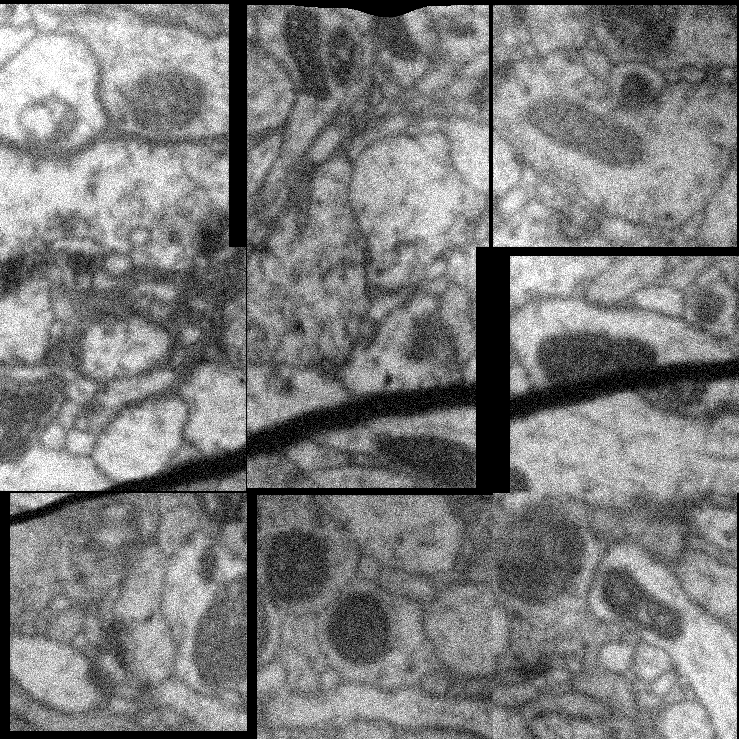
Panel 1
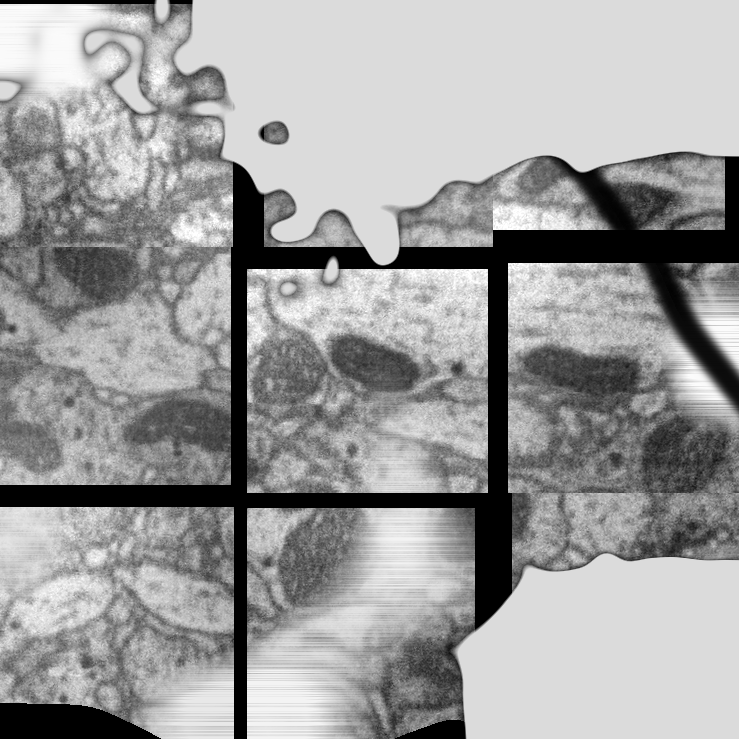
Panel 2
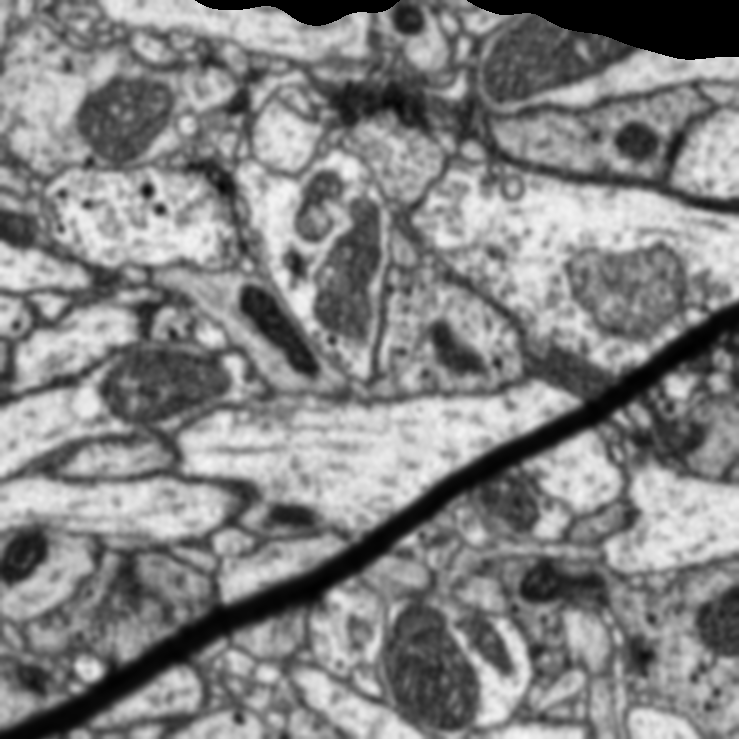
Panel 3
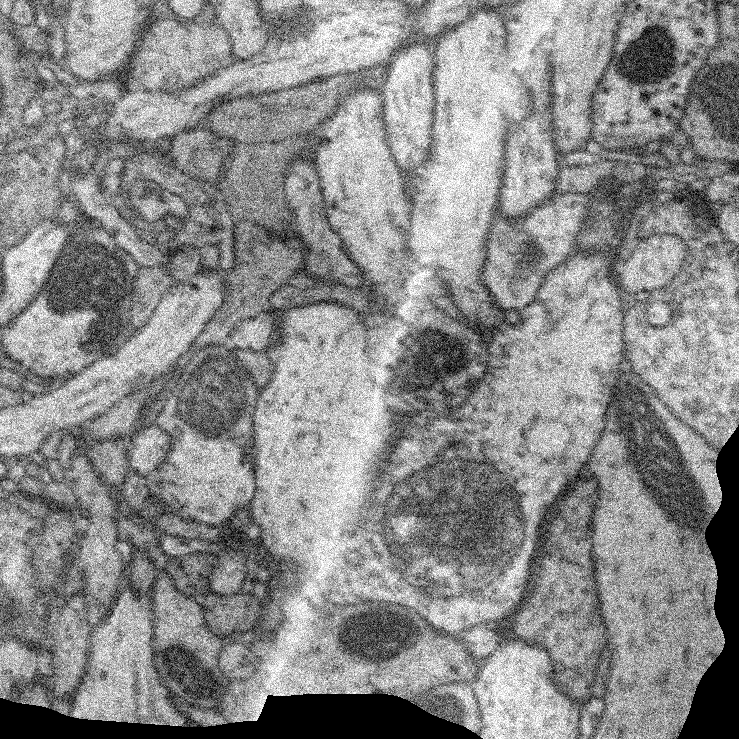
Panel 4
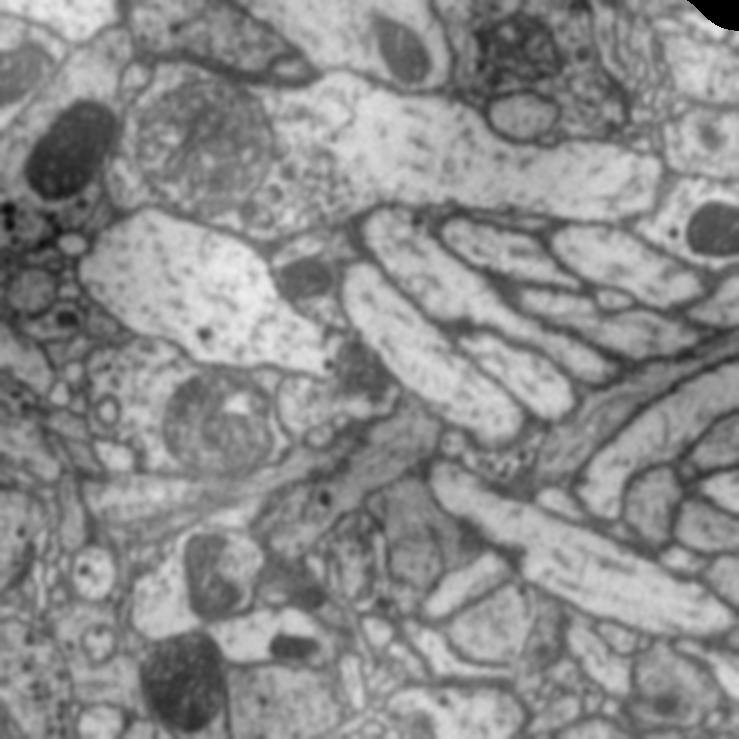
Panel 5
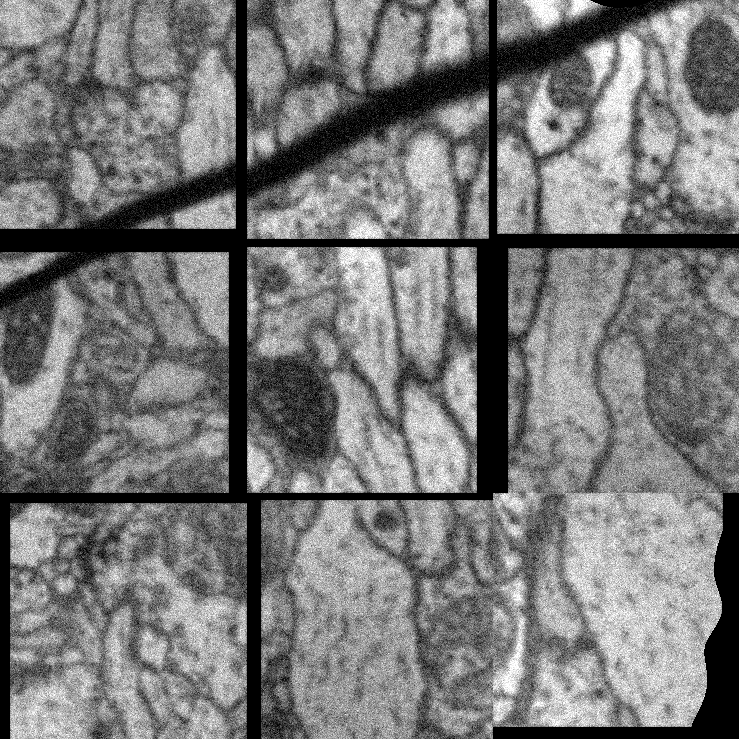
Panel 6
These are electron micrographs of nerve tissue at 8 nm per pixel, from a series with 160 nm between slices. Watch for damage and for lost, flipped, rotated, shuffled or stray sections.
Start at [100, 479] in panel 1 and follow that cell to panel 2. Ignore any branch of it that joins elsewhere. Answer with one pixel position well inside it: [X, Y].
[131, 345]

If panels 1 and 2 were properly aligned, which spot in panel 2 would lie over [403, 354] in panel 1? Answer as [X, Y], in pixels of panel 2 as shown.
[532, 173]

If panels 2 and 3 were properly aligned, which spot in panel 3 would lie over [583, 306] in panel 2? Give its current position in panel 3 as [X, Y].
[272, 448]

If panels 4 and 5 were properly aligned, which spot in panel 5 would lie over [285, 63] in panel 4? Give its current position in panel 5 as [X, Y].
[539, 534]

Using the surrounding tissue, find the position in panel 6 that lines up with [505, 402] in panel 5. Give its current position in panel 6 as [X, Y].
[319, 256]

